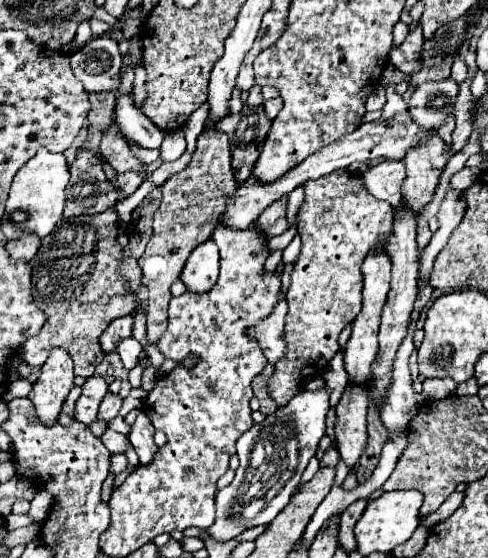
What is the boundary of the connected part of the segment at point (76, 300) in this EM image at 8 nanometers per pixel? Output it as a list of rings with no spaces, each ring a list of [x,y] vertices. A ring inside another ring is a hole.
[[[108,208],[100,214],[60,218],[58,226],[42,240],[32,260],[32,296],[44,298],[42,312],[46,314],[46,324],[36,336],[18,346],[18,356],[30,368],[42,366],[54,346],[64,348],[72,356],[76,376],[92,376],[94,368],[102,362],[100,334],[112,320],[136,310],[136,292],[128,288],[118,272],[122,246],[116,238],[118,214],[116,208]]]

